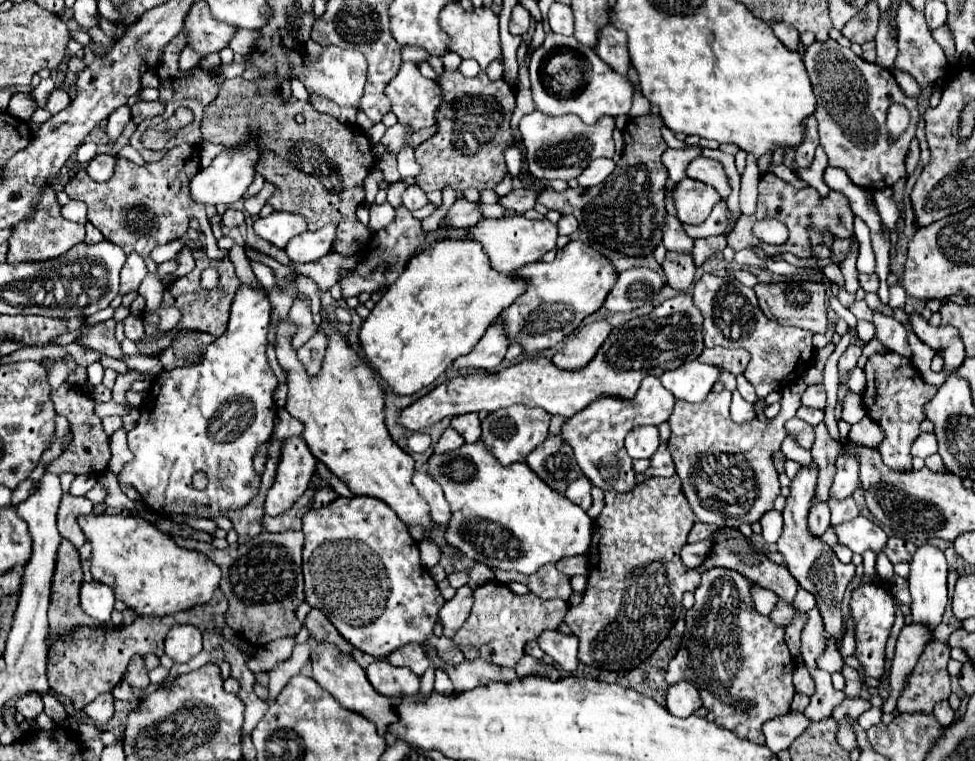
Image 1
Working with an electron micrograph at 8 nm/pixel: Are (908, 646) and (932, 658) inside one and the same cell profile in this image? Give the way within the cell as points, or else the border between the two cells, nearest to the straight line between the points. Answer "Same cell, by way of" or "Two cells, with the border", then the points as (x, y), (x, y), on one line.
Two cells, with the border (897, 713), (897, 701), (907, 682), (907, 677), (909, 677), (919, 657), (923, 654), (925, 647), (931, 641), (934, 641)

